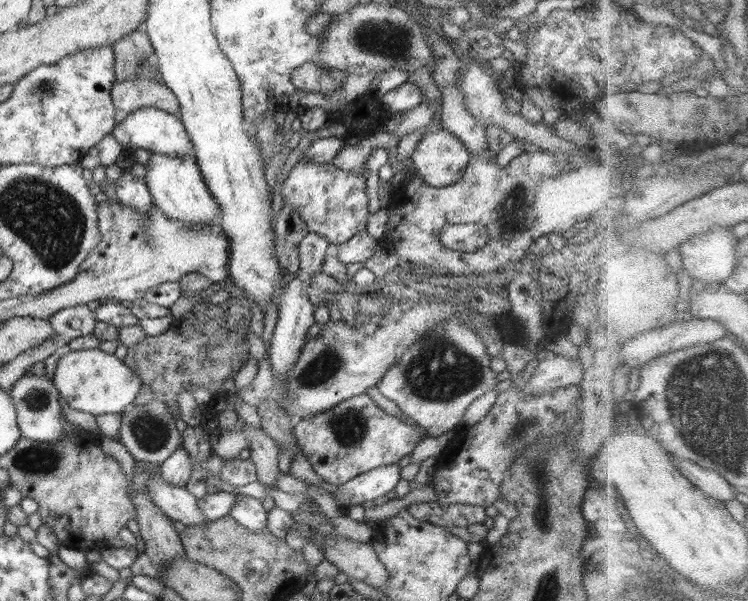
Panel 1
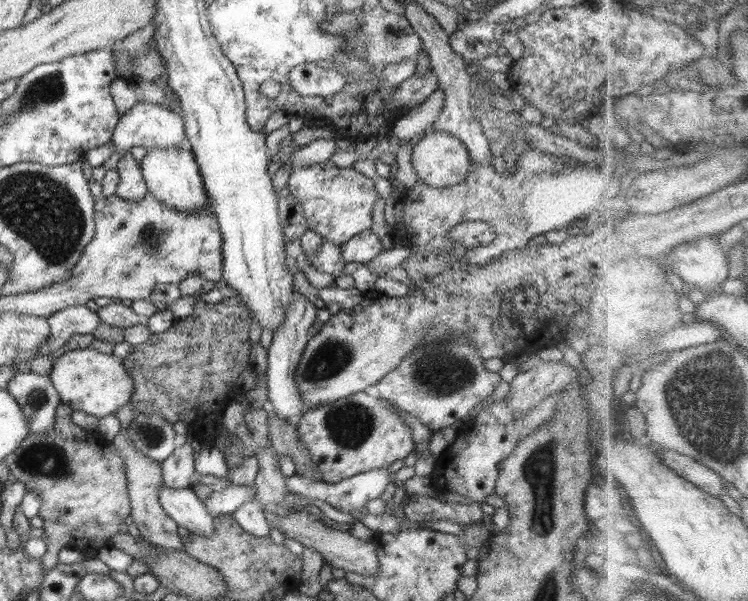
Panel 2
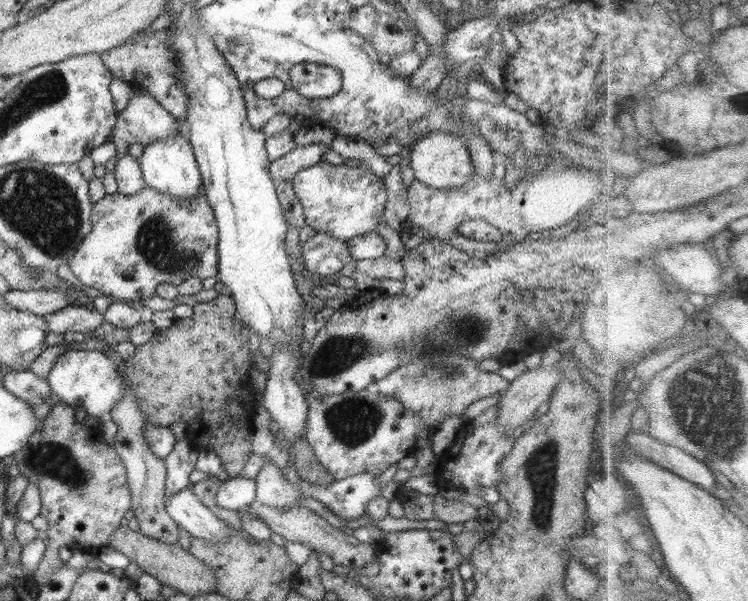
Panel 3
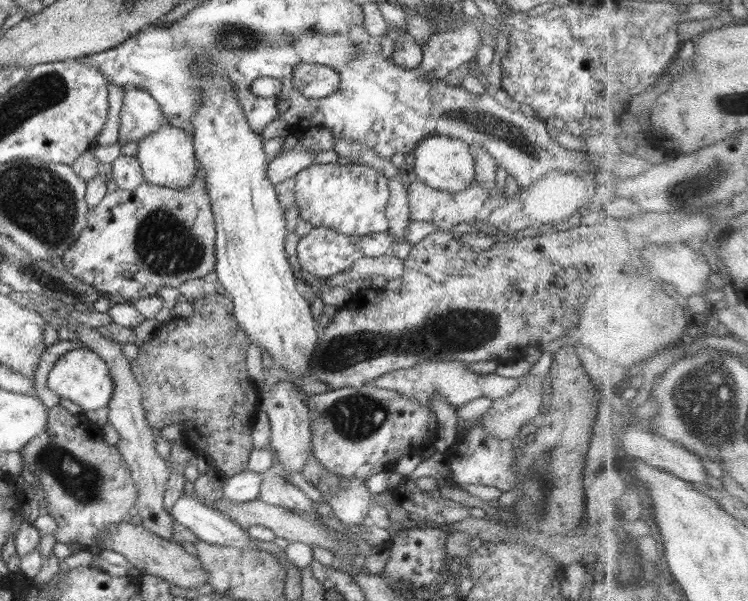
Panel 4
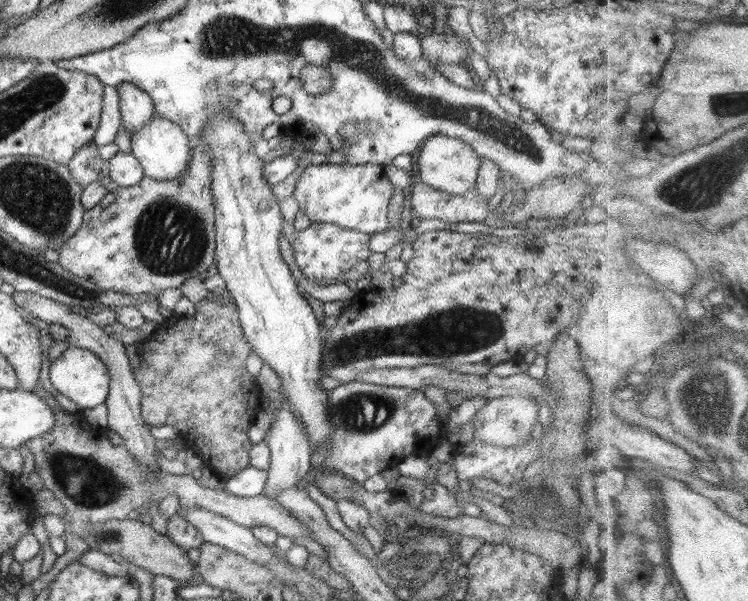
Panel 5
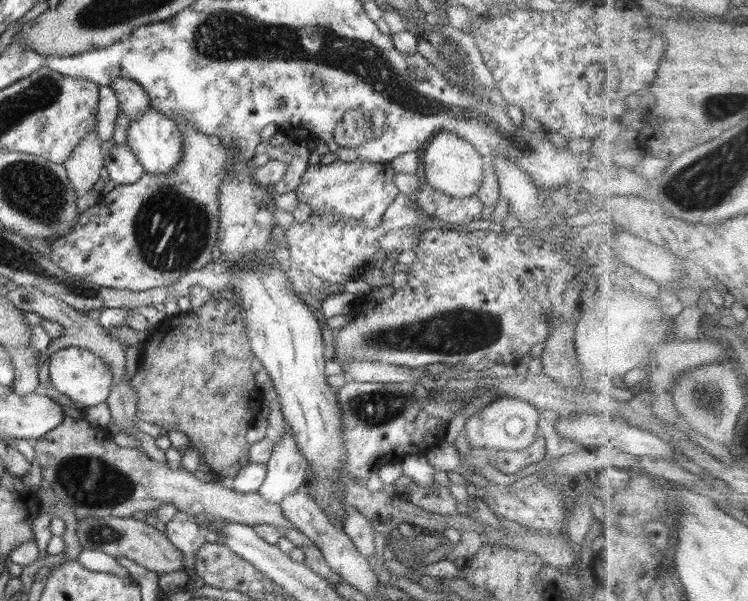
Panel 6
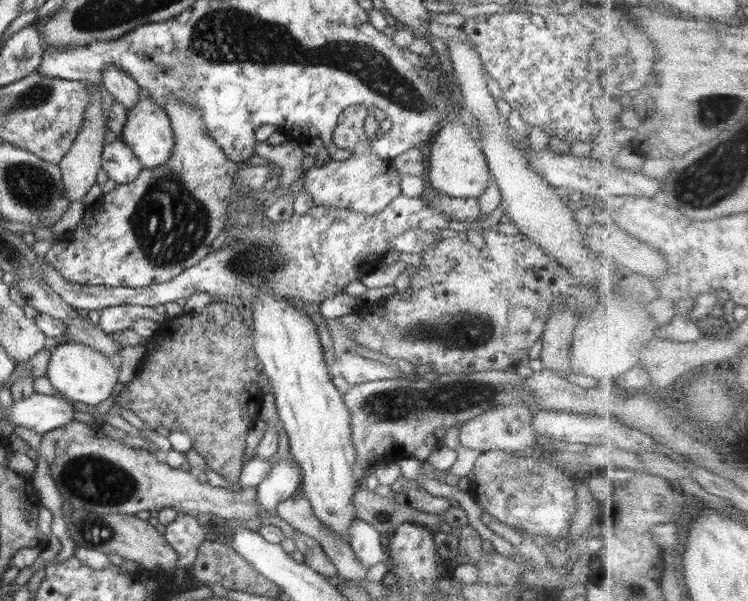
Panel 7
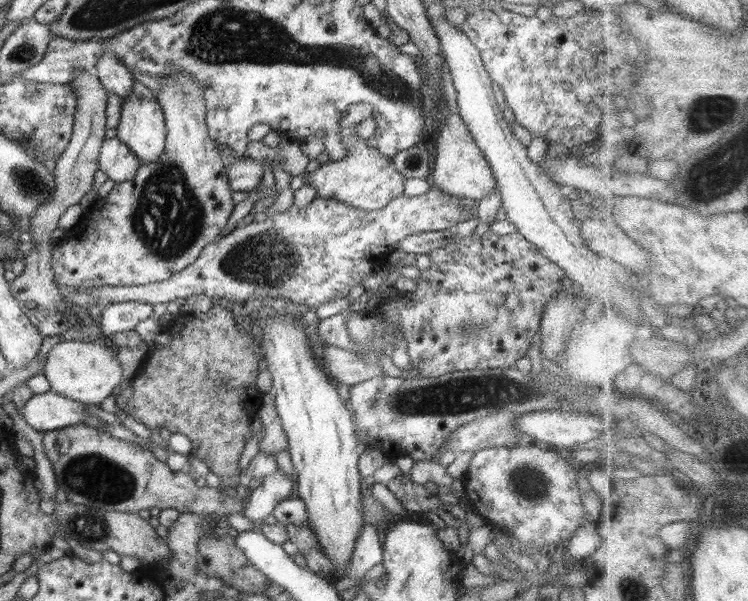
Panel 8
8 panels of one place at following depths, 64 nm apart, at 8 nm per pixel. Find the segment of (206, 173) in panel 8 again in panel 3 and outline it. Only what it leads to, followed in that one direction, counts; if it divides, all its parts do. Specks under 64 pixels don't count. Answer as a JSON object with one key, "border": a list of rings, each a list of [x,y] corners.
{"border":[[[144,187],[139,193],[127,195],[116,191],[107,194],[91,210],[92,230],[86,234],[71,259],[67,260],[74,276],[82,288],[69,286],[67,290],[9,290],[4,294],[6,304],[18,310],[34,313],[36,316],[55,313],[70,306],[84,290],[92,294],[112,296],[115,300],[131,302],[141,301],[156,294],[158,286],[168,283],[178,286],[188,278],[210,278],[217,276],[218,226],[212,207],[208,204],[204,192],[191,199],[172,198],[159,190]]]}

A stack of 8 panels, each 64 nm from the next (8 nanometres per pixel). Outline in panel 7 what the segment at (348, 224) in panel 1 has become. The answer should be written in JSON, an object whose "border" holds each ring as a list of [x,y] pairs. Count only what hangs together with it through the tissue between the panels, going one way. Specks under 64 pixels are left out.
{"border":[[[354,152],[352,158],[344,161],[331,160],[323,166],[312,166],[305,170],[302,191],[306,191],[313,198],[314,205],[326,205],[337,209],[348,209],[357,213],[364,213],[367,217],[381,213],[390,204],[393,198],[401,194],[401,175],[394,169],[391,160],[378,158],[378,155],[371,152]]]}

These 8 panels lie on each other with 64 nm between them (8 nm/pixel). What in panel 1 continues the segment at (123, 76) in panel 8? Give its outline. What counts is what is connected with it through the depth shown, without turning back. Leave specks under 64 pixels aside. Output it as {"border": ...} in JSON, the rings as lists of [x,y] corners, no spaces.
{"border":[[[150,107],[134,110],[132,114],[128,114],[128,116],[124,118],[124,121],[117,124],[111,134],[112,137],[114,137],[114,139],[124,147],[124,151],[132,151],[137,148],[142,148],[151,154],[178,156],[178,158],[182,158],[182,156],[193,156],[194,154],[192,141],[190,141],[188,133],[186,133],[185,127],[182,125],[180,118],[158,108]]]}

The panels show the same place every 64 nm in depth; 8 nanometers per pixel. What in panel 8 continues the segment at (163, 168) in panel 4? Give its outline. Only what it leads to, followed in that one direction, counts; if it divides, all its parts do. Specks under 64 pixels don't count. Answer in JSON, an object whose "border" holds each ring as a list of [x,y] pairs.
{"border":[[[133,78],[132,94],[122,102],[120,110],[120,122],[118,122],[117,138],[144,164],[156,162],[160,154],[164,154],[164,143],[166,143],[166,121],[164,112],[158,105],[152,90],[148,90],[144,84]]]}

